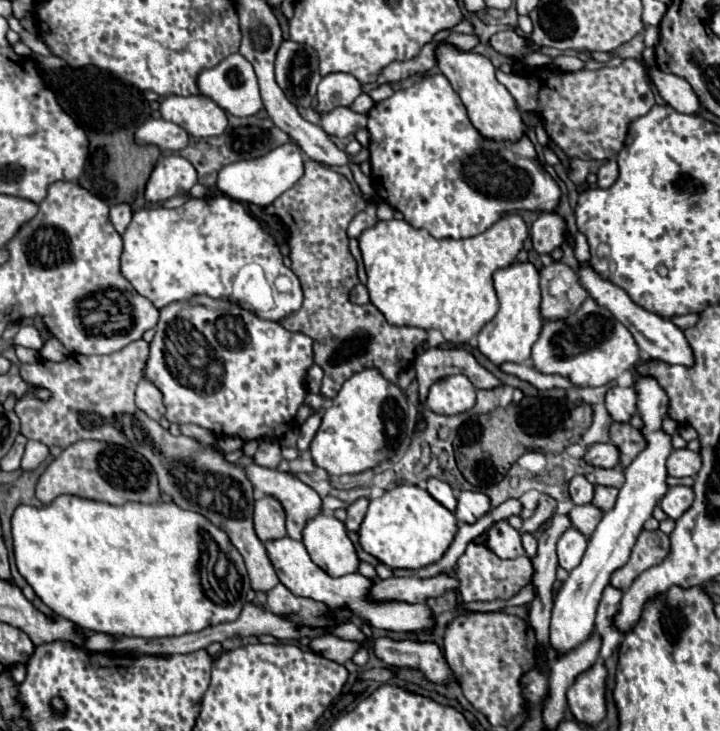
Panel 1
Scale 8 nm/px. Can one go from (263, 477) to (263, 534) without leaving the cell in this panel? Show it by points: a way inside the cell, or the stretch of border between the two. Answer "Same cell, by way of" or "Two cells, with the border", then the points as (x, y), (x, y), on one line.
Two cells, with the border (260, 494), (273, 496), (282, 504), (286, 515), (285, 527), (287, 537)

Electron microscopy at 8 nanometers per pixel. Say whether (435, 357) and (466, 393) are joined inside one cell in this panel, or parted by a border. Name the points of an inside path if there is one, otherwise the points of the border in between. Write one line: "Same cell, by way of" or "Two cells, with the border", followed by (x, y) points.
Two cells, with the border (422, 402), (426, 400), (427, 389), (430, 389), (430, 386), (435, 381), (446, 376), (466, 375), (477, 390)

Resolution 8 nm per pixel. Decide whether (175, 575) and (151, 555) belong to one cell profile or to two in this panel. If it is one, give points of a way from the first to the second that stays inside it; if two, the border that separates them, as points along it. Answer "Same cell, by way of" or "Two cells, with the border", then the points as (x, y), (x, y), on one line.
Same cell, by way of (165, 563)

